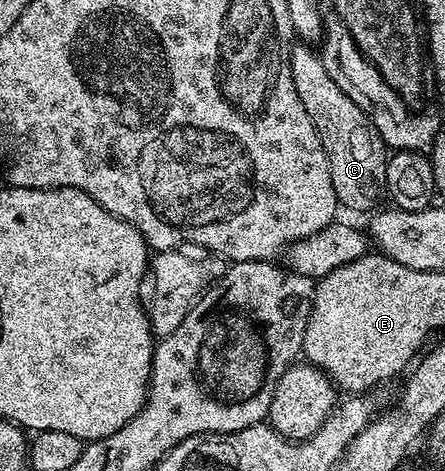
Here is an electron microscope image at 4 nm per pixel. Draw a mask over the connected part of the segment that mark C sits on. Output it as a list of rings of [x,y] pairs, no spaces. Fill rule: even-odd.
[[[295,44],[290,51],[290,66],[296,95],[300,95],[300,103],[304,103],[304,111],[308,111],[308,119],[312,119],[320,135],[320,143],[328,155],[328,171],[332,175],[332,187],[339,206],[343,210],[373,210],[373,205],[384,197],[388,158],[388,146],[378,128],[359,105],[352,103],[352,99],[336,87],[336,79],[324,71],[321,56],[311,46]]]

